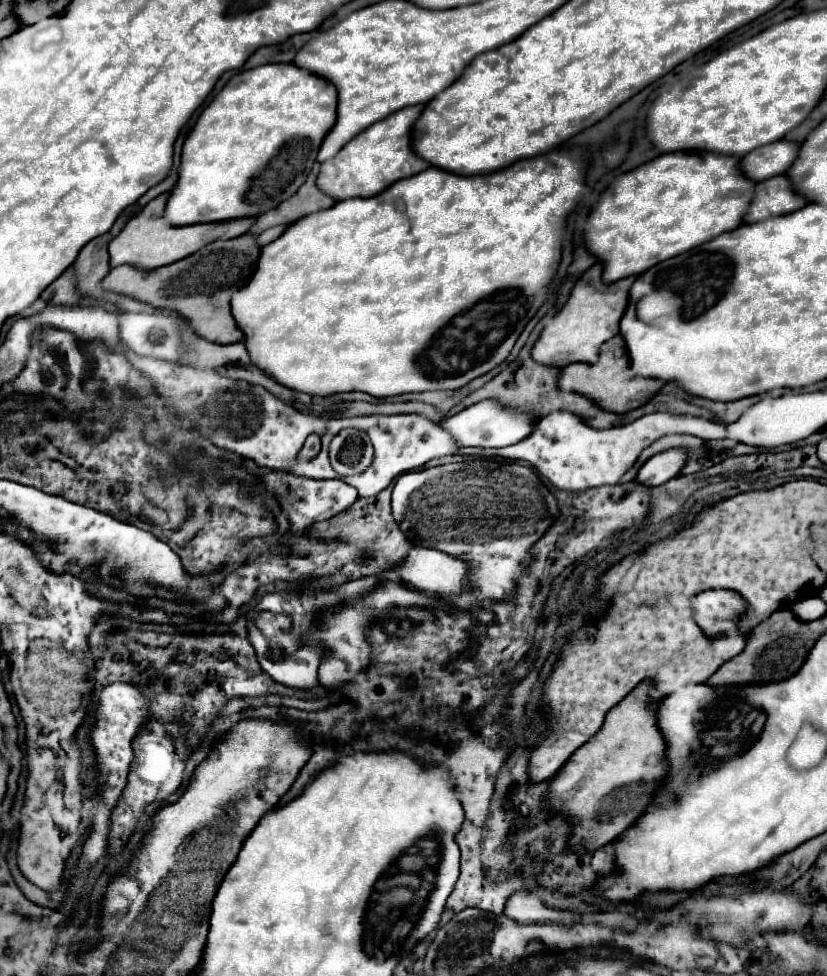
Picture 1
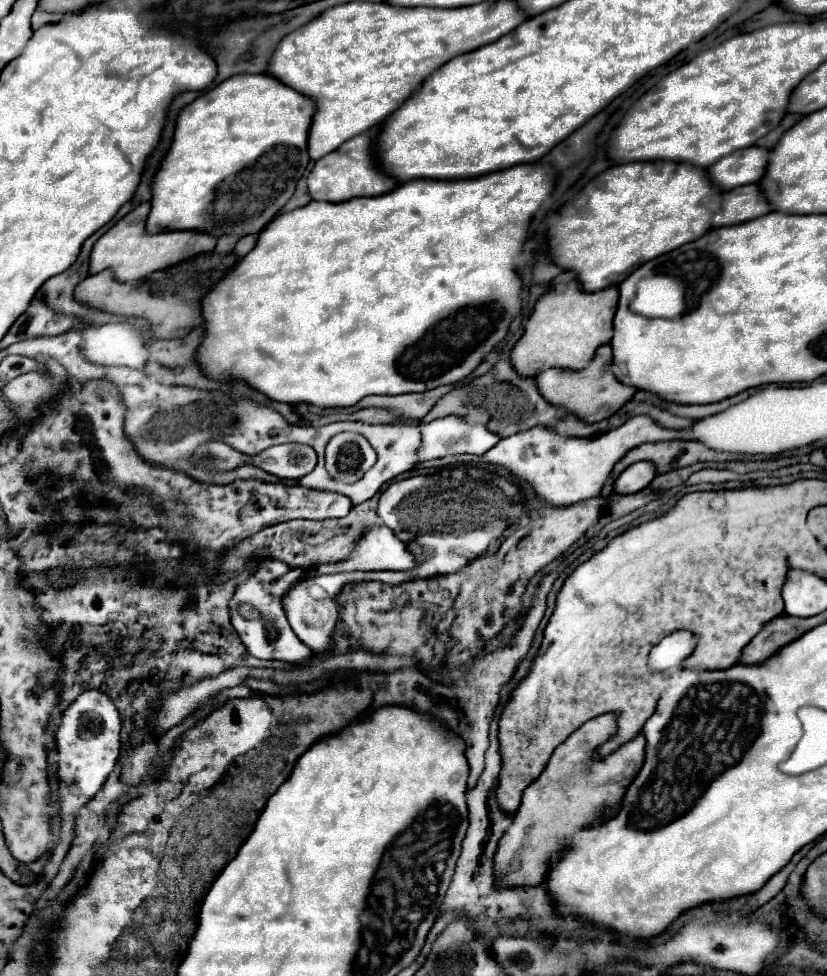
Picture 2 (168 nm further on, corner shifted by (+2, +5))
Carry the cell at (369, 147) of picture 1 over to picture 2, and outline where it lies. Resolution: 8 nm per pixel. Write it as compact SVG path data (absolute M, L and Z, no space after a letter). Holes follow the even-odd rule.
M379 126L371 128L371 132L363 132L347 144L341 144L335 152L323 156L321 160L315 162L311 174L307 176L307 188L311 194L311 200L323 200L323 202L345 202L351 198L361 198L361 196L381 196L391 192L397 182L391 180L387 174L383 174L373 158L373 138L377 136Z

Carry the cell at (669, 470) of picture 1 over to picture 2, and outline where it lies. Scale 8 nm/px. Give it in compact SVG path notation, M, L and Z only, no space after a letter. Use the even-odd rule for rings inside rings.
M637 462L631 464L613 484L613 492L615 494L635 494L641 492L643 488L647 488L651 484L651 480L655 478L655 468L649 462Z

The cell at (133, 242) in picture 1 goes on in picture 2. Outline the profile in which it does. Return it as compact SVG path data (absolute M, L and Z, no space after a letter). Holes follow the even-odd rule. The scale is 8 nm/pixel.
M149 202L139 204L127 216L123 216L117 224L113 224L93 246L91 260L89 260L89 274L97 274L105 268L113 270L113 278L117 282L139 282L157 270L171 268L183 260L193 256L211 252L215 248L217 238L203 236L201 232L161 232L161 234L147 234L145 220L149 214Z

